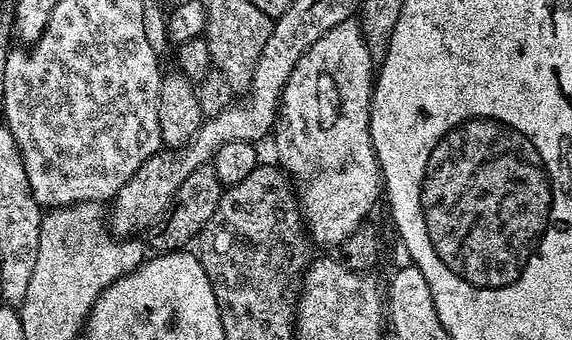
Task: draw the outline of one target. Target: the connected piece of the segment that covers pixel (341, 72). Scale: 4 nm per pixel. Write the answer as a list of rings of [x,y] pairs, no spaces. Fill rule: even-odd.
[[[350,21],[335,25],[335,29],[323,33],[323,37],[319,37],[319,41],[315,41],[303,57],[299,57],[299,65],[295,65],[283,89],[281,109],[277,113],[277,126],[271,140],[277,146],[276,162],[295,184],[301,214],[314,244],[340,248],[357,231],[358,225],[366,222],[369,210],[377,203],[377,194],[382,194],[383,180],[369,136],[369,100],[374,82],[375,61],[369,56],[360,26]],[[353,195],[361,195],[361,203]]]

